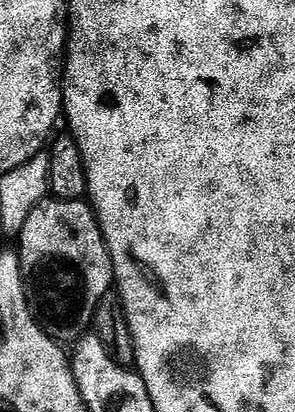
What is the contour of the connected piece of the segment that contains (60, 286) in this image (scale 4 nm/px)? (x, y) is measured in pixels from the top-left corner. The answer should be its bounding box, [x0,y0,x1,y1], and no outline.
[18,199,114,343]

